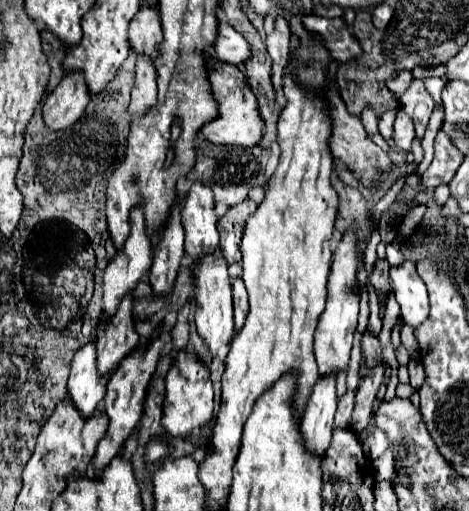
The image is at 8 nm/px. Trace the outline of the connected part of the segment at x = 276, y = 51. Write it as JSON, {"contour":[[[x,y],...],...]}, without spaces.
{"contour":[[[283,17],[275,19],[273,31],[267,33],[265,45],[267,51],[273,59],[273,87],[275,87],[275,99],[279,103],[279,107],[284,108],[286,98],[282,90],[284,79],[285,65],[289,63],[289,37],[291,37],[291,27],[289,21]]]}

